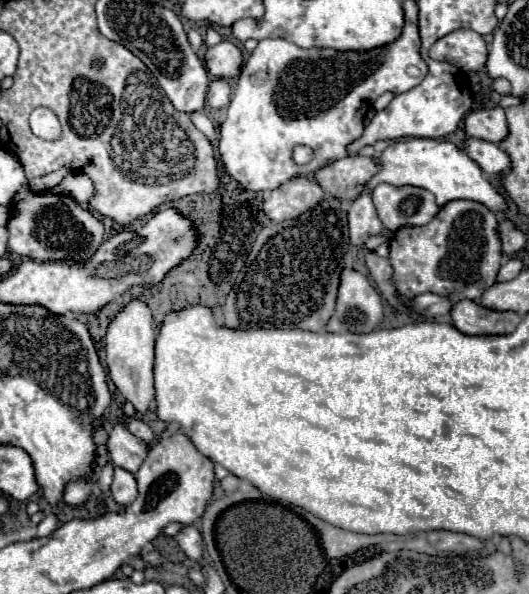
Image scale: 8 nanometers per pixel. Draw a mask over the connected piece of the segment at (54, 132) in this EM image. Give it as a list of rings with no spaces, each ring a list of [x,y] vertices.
[[[35,108],[31,112],[31,130],[35,136],[45,140],[57,140],[61,136],[61,124],[49,108]]]

